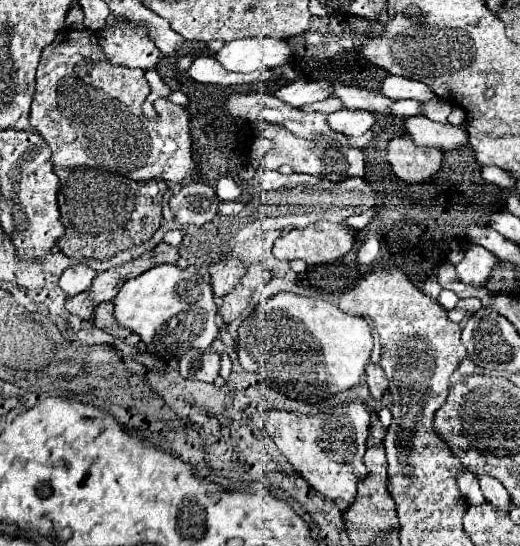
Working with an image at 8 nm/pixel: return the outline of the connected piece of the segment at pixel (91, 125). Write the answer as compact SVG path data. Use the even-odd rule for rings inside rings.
M63 29L53 43L49 43L43 53L35 75L35 97L31 103L29 123L43 135L51 153L55 167L99 167L107 171L117 171L135 181L163 179L173 183L191 181L195 163L191 159L191 133L187 111L168 98L154 101L157 117L147 119L141 111L145 97L149 95L149 83L143 71L133 71L129 67L111 65L103 51L99 49L99 37L91 31Z

